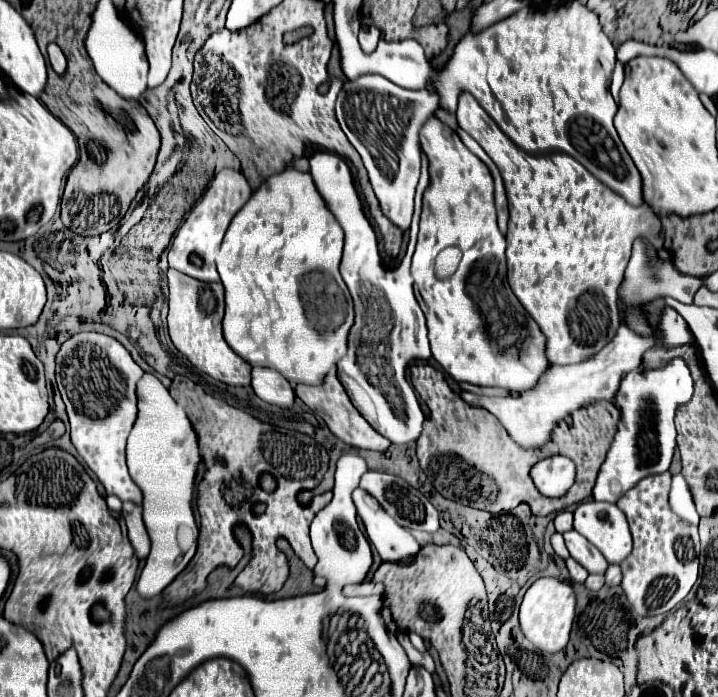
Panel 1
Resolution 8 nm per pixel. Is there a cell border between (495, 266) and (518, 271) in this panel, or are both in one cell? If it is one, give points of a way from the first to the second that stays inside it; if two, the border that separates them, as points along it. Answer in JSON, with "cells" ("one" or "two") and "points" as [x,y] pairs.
{"cells":"two","points":[[505,236],[507,243],[505,254],[508,283],[517,299],[521,302],[521,305],[525,308],[525,311],[537,323]]}

